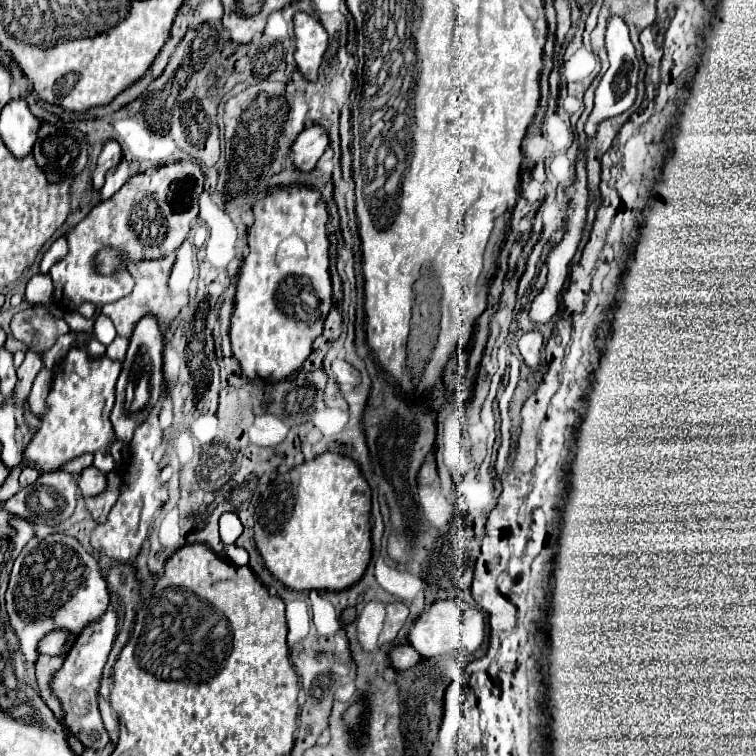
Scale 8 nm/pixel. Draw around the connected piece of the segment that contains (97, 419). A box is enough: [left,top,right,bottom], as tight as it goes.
[24,348,122,472]

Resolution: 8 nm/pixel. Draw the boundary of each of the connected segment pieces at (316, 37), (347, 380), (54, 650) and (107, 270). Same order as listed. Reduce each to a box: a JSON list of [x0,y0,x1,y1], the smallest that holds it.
[[294,12,328,80],[332,358,360,386],[38,630,68,656],[96,250,120,274]]

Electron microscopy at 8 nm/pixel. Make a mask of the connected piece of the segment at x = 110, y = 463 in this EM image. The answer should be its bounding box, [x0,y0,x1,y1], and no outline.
[94,452,114,474]

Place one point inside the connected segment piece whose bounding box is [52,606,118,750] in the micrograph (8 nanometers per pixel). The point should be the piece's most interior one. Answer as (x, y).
(77, 683)

